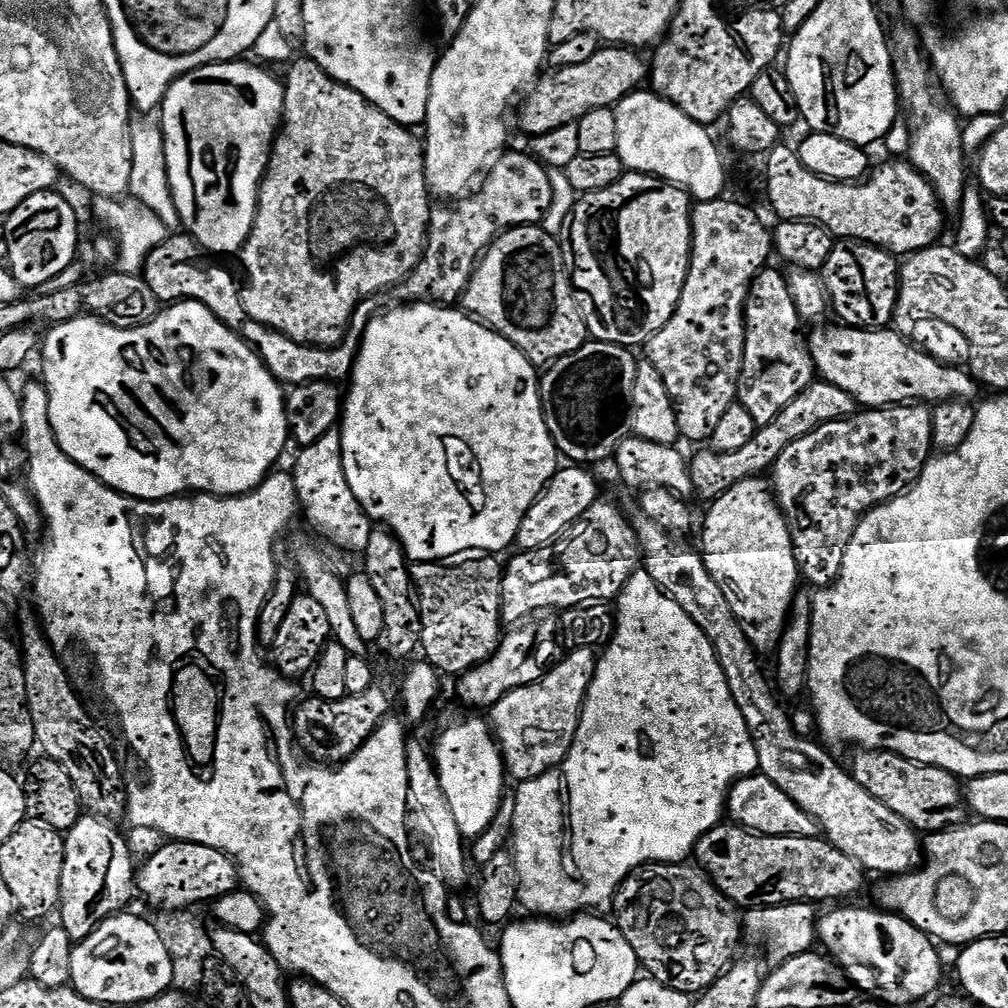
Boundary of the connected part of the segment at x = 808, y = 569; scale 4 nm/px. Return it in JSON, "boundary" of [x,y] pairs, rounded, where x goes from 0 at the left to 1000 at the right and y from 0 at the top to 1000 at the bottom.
{"boundary":[[[917,399],[853,407],[839,417],[812,423],[812,427],[800,431],[800,435],[792,435],[792,438],[784,438],[784,442],[776,446],[772,458],[764,465],[764,472],[774,505],[778,507],[782,525],[786,527],[786,541],[795,572],[801,578],[803,575],[811,579],[813,585],[828,579],[837,563],[843,534],[847,534],[847,526],[853,521],[858,508],[892,492],[894,488],[900,488],[912,476],[927,448],[925,410],[926,406]]]}

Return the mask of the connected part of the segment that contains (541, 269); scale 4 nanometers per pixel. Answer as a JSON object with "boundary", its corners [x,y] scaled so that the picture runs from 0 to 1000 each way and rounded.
{"boundary":[[[536,224],[506,226],[496,231],[476,255],[464,287],[458,295],[459,309],[478,321],[501,333],[514,347],[522,351],[527,361],[543,363],[569,351],[585,334],[571,290],[567,287],[565,263],[560,258],[560,247],[553,235],[547,234]]]}

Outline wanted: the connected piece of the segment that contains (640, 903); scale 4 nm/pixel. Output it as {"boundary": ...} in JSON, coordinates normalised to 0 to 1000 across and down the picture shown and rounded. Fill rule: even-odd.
{"boundary":[[[686,856],[630,861],[615,876],[605,905],[611,922],[629,941],[636,961],[669,983],[697,984],[731,951],[730,939],[736,930],[735,902]]]}

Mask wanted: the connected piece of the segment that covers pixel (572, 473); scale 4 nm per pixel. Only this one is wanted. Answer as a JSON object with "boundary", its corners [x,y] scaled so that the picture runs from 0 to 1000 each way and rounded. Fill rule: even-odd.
{"boundary":[[[560,462],[551,470],[548,477],[540,484],[540,489],[522,506],[522,514],[518,514],[518,522],[514,522],[511,543],[518,548],[534,546],[538,542],[548,540],[557,535],[567,521],[571,520],[589,502],[596,491],[591,476],[584,465],[579,462]]]}

